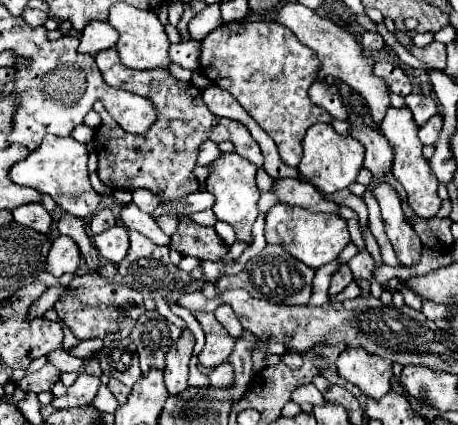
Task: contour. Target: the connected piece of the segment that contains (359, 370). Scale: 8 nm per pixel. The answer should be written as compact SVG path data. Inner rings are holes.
M361 347L345 349L337 359L339 377L357 385L365 395L379 399L391 391L389 379L393 377L391 363L379 355L371 355Z

